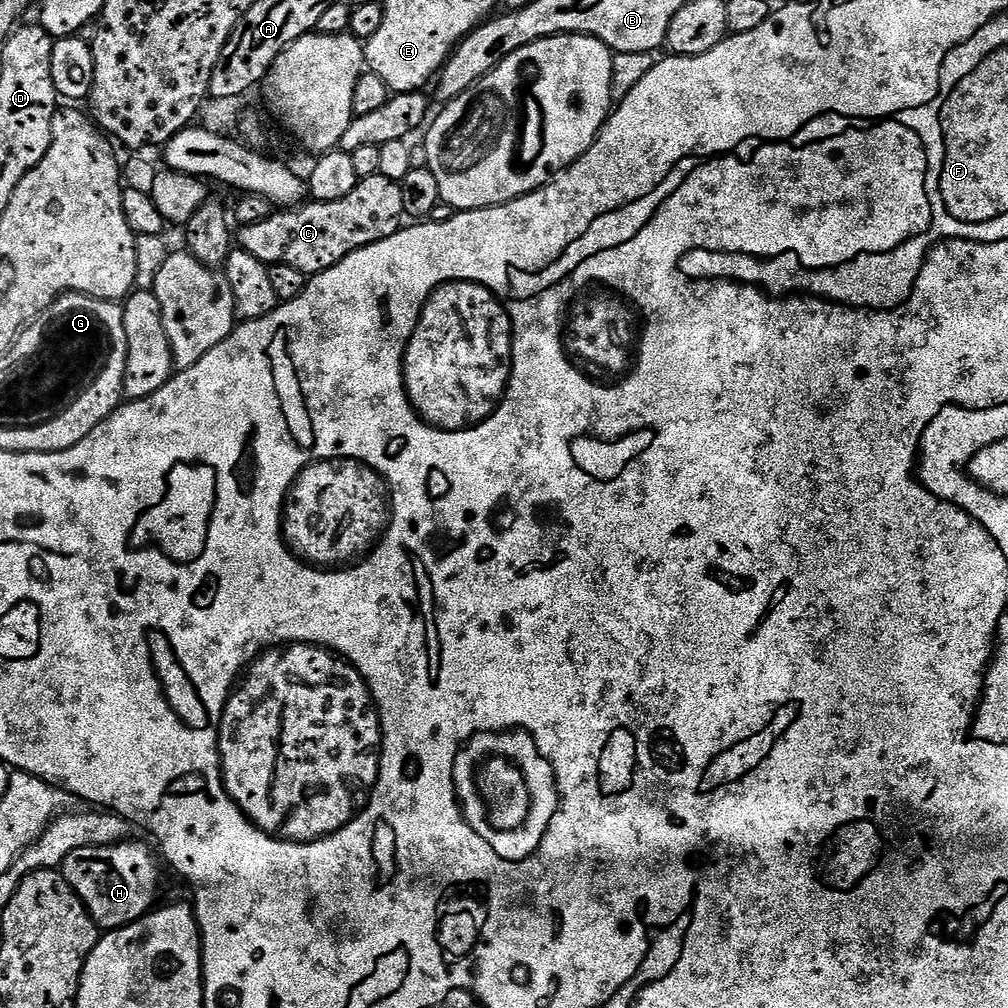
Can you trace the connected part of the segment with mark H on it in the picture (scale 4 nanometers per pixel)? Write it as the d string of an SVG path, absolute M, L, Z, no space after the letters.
M121 842L109 844L106 848L83 848L74 850L62 865L64 876L70 882L70 886L78 894L78 898L84 903L84 908L92 916L92 921L104 930L115 930L132 924L135 920L141 920L153 911L157 903L156 891L160 888L160 868L152 857L152 852L144 844L132 844L133 842Z

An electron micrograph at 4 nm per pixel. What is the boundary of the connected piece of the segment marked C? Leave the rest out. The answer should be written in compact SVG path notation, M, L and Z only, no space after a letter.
M384 175L366 178L346 198L338 198L338 202L305 202L295 208L273 211L262 222L243 225L240 233L235 233L235 243L239 251L254 254L258 262L294 266L294 270L302 270L309 278L330 270L330 266L338 266L354 250L390 238L405 223L399 183Z

